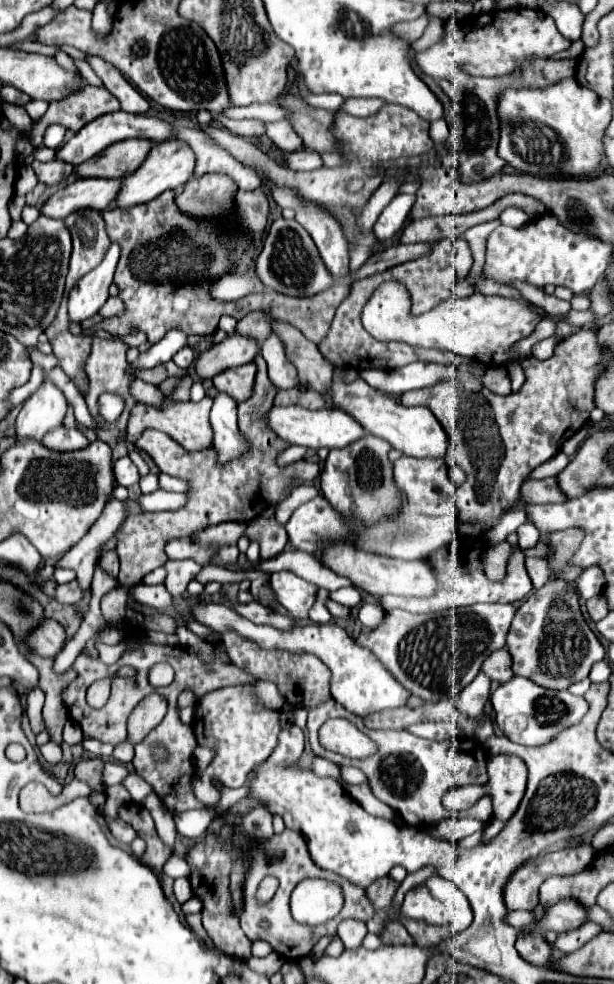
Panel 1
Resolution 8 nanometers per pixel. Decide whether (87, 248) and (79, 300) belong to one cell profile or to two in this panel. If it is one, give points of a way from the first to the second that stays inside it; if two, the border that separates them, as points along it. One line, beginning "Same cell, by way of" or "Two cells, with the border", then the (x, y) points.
Two cells, with the border (68, 295), (80, 277), (95, 269), (102, 262), (111, 242)

